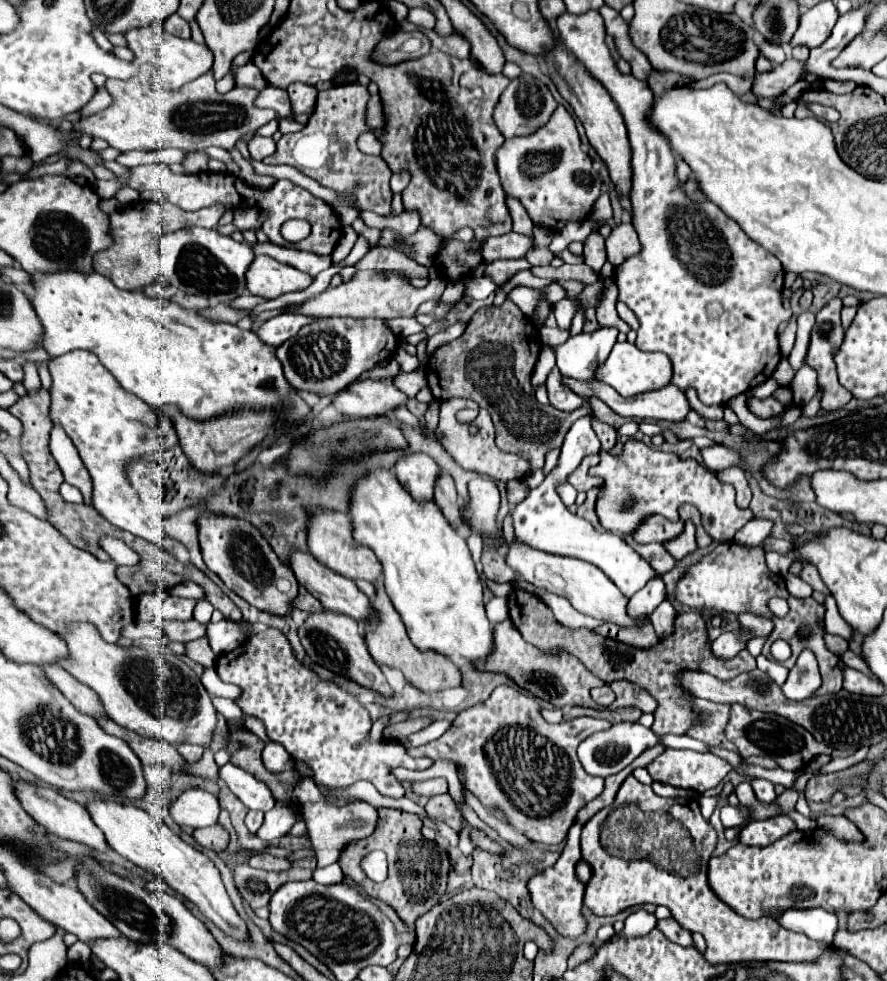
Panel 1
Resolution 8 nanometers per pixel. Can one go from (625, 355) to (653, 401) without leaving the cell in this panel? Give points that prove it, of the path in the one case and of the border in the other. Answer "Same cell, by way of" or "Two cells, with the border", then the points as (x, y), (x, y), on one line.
Two cells, with the border (596, 379), (613, 387), (625, 398), (641, 395), (645, 392), (654, 392), (671, 383)

